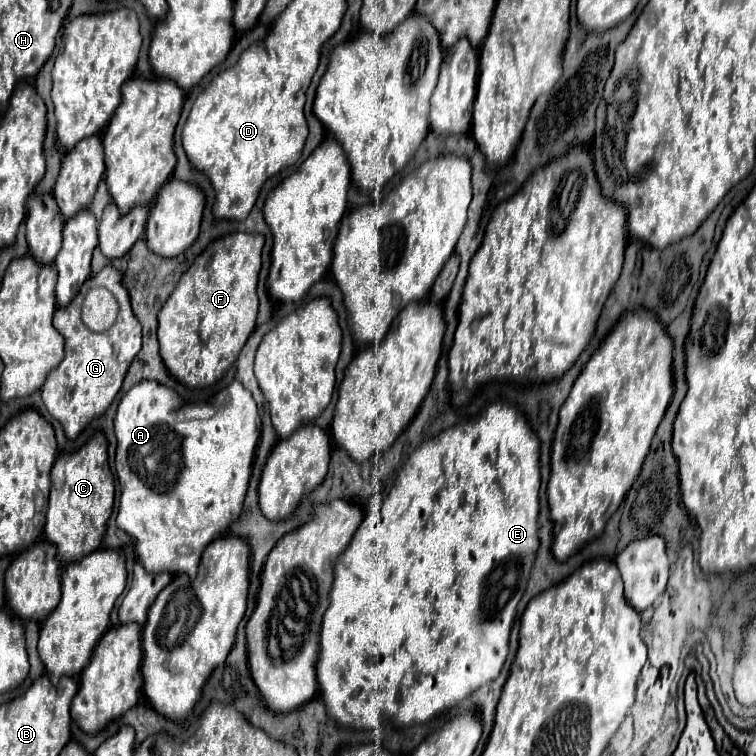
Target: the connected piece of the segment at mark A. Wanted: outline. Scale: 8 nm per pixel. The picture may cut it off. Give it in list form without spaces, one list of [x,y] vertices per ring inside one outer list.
[[[142,380],[136,386],[132,386],[120,400],[114,418],[118,438],[114,464],[122,488],[116,524],[136,540],[134,550],[146,572],[188,574],[190,578],[194,578],[204,546],[208,546],[208,542],[216,536],[224,534],[230,528],[230,524],[240,516],[248,490],[256,444],[260,438],[262,424],[258,408],[252,394],[238,382],[232,382],[210,402],[212,406],[216,406],[214,416],[182,424],[176,420],[176,412],[184,406],[184,400],[174,390],[158,382]]]

